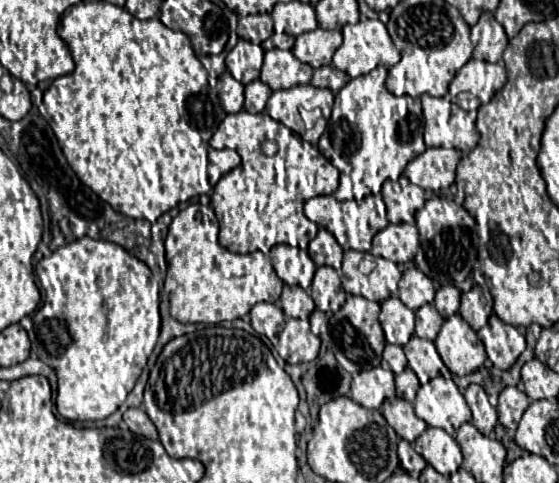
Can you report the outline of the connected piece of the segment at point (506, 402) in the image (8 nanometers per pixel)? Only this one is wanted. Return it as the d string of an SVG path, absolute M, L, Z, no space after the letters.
M505 387L499 393L499 405L497 405L497 413L499 413L499 423L503 427L507 427L507 431L515 431L517 423L521 419L521 415L525 413L525 409L529 407L529 397L519 391L517 387Z

